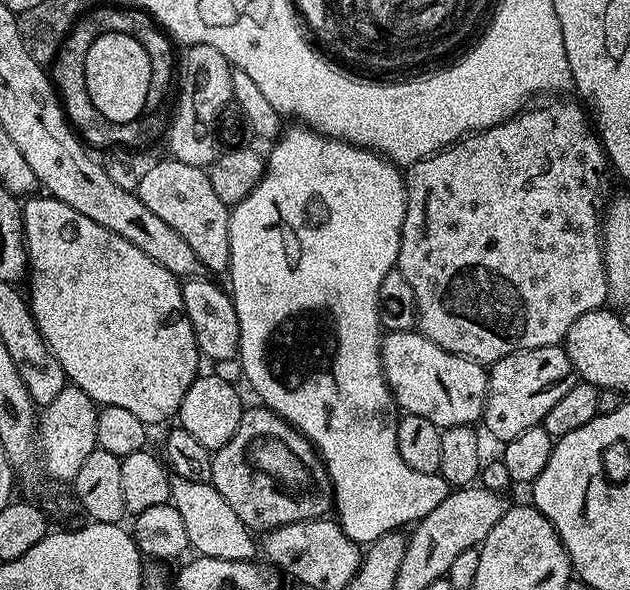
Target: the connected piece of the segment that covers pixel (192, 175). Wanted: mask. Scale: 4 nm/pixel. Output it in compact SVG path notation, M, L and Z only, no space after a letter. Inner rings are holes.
M172 158L164 159L158 159L151 166L151 170L147 170L147 174L143 174L143 182L139 182L136 190L137 197L143 202L143 206L147 206L147 210L151 210L151 214L163 218L163 222L167 222L167 226L171 226L171 230L176 230L187 241L187 246L191 246L191 250L195 250L195 258L199 258L202 269L206 273L224 273L229 267L230 205L224 204L215 195L215 190L211 187L211 178L205 168L196 168L187 162L179 162Z

